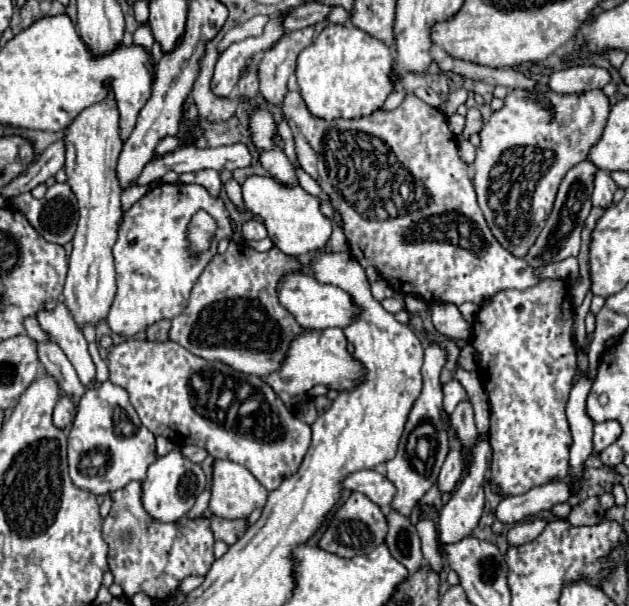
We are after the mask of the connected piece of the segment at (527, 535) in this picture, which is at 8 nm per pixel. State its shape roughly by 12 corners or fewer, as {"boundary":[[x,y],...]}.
{"boundary":[[526,520],[508,532],[510,546],[522,546],[540,536],[544,520]]}

